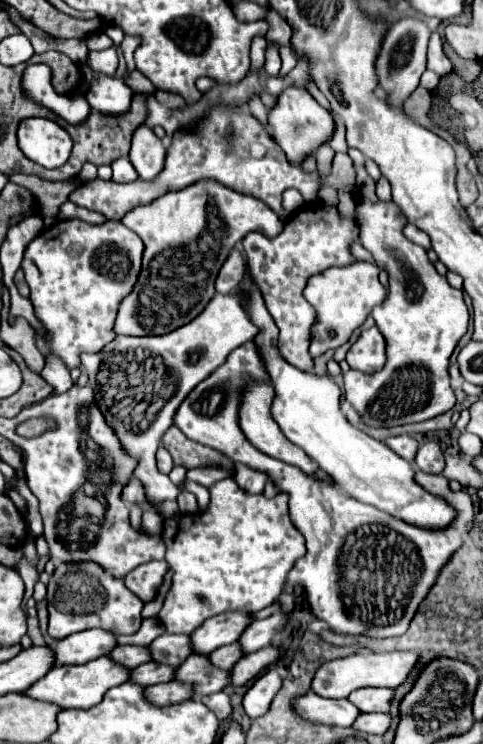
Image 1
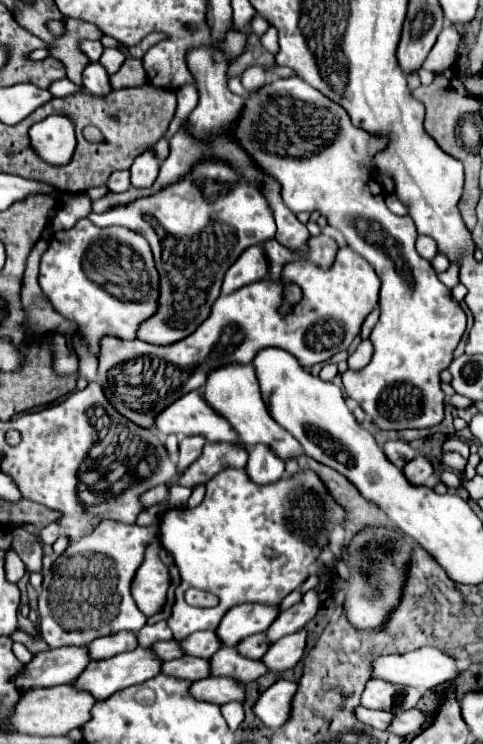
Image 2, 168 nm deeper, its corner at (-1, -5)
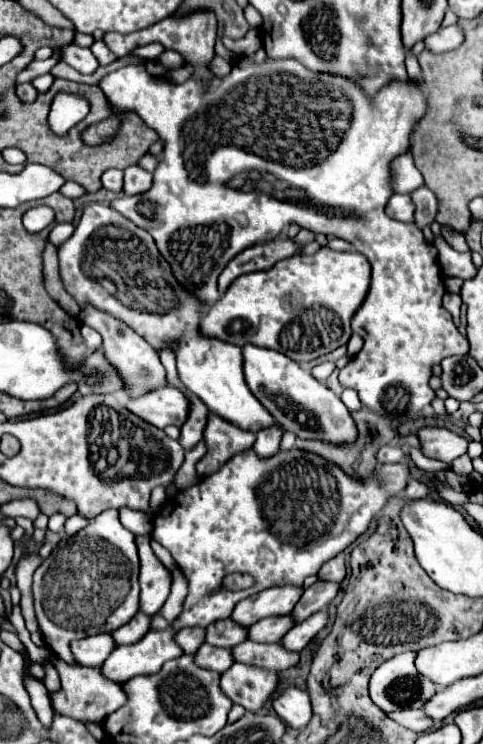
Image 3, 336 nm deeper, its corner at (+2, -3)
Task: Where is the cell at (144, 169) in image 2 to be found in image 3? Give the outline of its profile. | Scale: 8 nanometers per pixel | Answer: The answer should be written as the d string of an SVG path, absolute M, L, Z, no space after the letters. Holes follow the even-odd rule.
M132 165L124 169L124 193L126 195L138 195L152 187L152 173L142 169L140 165Z

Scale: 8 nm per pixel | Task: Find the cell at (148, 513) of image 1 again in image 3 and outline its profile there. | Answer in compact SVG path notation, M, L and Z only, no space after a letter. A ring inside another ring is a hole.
M108 509L102 511L94 521L90 521L66 543L60 543L52 551L52 555L44 559L42 565L36 569L32 585L36 619L42 627L46 647L66 663L74 663L68 647L72 639L84 639L98 633L112 633L114 629L126 625L138 613L138 549L134 539L136 537L120 523L118 511Z

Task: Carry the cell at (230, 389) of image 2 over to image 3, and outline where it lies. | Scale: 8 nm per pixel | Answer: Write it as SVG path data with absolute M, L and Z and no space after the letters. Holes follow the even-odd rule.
M90 203L86 205L74 235L58 245L56 251L62 285L80 307L92 305L98 311L114 315L154 349L160 349L172 339L180 339L180 345L176 347L178 377L210 413L250 433L276 425L276 419L272 419L268 409L262 407L246 385L242 349L200 335L198 323L204 307L174 281L168 263L144 229L136 227L104 203Z

